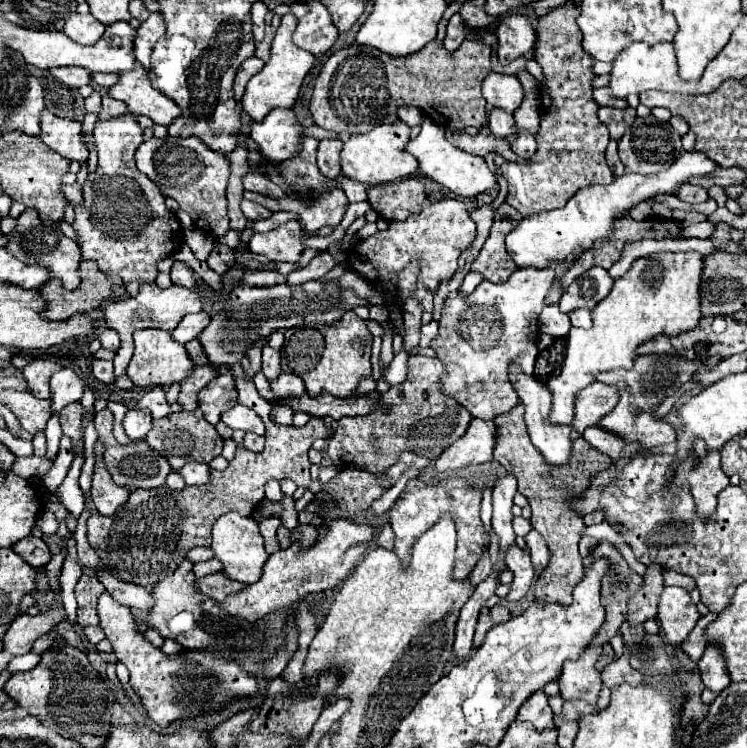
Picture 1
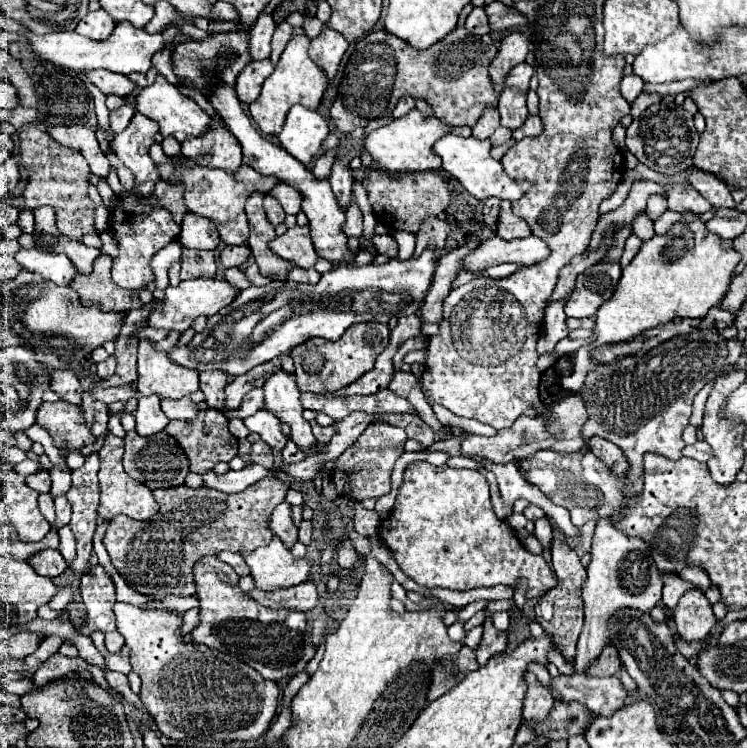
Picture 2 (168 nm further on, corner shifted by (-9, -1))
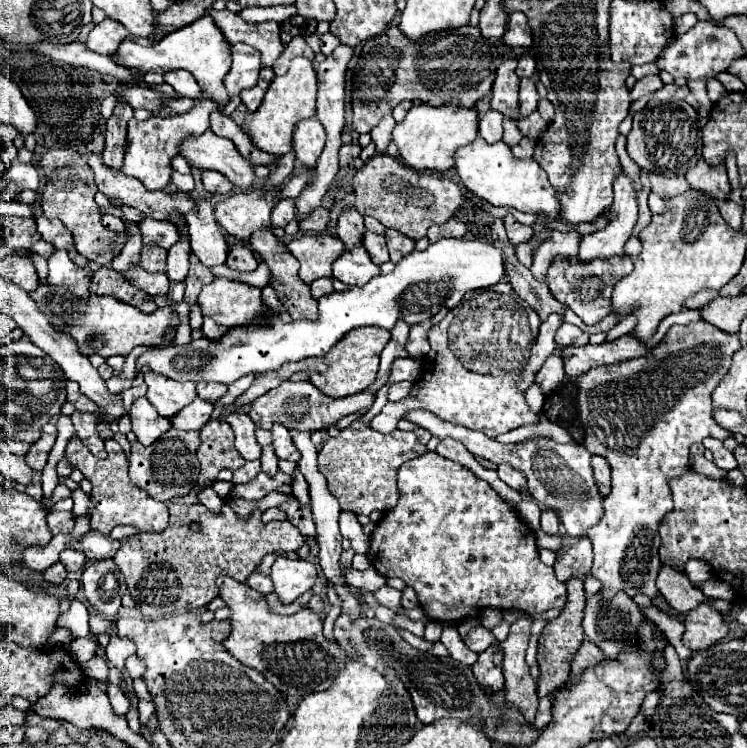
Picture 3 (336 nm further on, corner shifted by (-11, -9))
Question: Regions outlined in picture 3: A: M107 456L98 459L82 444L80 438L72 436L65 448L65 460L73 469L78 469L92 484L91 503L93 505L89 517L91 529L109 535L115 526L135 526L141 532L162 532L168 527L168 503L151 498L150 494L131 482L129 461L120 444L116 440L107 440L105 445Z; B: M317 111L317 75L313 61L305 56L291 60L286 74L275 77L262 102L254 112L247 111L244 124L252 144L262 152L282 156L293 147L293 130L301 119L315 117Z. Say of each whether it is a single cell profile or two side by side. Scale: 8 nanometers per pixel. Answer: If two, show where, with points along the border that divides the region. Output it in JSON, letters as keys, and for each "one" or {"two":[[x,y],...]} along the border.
{"A":"one","B":"one"}

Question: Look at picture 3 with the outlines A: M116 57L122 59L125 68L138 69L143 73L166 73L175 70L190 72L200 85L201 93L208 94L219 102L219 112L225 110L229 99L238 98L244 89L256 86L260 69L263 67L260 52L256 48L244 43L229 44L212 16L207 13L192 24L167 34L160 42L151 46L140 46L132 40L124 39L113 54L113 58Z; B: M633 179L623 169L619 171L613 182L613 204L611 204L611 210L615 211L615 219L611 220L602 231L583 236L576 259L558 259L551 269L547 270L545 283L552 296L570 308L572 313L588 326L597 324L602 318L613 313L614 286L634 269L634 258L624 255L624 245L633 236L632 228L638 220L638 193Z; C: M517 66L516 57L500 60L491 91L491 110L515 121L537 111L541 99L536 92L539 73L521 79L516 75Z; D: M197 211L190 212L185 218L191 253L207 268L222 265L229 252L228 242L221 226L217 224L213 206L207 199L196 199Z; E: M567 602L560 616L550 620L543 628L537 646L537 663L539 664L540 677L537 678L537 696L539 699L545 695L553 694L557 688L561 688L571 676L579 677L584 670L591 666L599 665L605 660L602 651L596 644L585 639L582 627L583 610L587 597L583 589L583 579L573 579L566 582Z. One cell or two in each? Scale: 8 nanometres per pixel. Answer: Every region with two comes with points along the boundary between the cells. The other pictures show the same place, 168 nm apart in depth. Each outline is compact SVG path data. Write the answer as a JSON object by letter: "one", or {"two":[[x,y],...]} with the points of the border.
{"A":{"two":[[231,45],[230,69],[222,80],[229,98]]},"B":{"two":[[623,255],[595,257],[585,263],[575,259]]},"C":{"two":[[521,79],[518,85],[518,109],[515,119]]},"D":"one","E":{"two":[[585,639],[571,659],[571,673]]}}

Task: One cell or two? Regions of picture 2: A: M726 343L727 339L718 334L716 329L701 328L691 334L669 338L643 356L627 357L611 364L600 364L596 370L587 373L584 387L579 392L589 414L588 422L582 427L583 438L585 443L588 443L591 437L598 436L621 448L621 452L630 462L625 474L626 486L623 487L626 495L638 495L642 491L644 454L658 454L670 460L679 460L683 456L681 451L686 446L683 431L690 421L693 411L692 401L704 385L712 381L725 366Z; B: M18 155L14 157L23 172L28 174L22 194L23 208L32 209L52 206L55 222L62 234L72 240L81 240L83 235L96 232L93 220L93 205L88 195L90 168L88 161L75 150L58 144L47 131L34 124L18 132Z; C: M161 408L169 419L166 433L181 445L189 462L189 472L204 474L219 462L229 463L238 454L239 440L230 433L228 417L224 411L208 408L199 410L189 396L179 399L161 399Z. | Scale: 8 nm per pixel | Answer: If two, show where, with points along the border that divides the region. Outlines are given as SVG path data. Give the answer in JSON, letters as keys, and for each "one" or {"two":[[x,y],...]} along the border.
{"A":"one","B":"one","C":{"two":[[199,410],[192,419],[182,420],[175,418],[169,421]]}}

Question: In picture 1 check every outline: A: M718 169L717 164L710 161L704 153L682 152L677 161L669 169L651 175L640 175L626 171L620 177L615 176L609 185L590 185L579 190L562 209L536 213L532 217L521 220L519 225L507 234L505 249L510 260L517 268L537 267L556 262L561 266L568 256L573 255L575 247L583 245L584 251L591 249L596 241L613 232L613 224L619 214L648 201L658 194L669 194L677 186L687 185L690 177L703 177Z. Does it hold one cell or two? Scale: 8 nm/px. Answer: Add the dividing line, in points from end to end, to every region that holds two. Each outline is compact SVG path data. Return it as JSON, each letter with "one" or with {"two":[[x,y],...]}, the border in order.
{"A":"one"}

